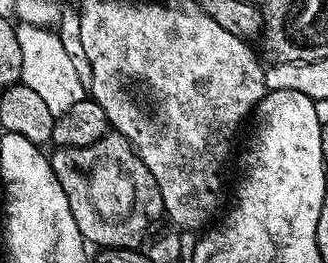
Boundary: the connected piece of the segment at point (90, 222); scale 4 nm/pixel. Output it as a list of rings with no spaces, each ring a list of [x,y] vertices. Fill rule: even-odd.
[[[106,135],[103,140],[91,143],[87,147],[78,149],[57,147],[52,151],[54,152],[51,153],[53,170],[71,203],[71,215],[75,215],[75,223],[86,242],[93,244],[94,241],[97,247],[104,246],[106,243],[116,243],[119,239],[119,227],[123,227],[123,217],[133,217],[133,213],[137,213],[137,209],[145,209],[145,213],[149,213],[149,209],[153,209],[153,205],[157,205],[159,212],[164,214],[165,204],[159,187],[155,183],[151,171],[147,171],[143,159],[139,159],[139,155],[127,138],[120,135]],[[129,161],[137,161],[137,165],[129,165]],[[108,165],[117,168],[120,172],[124,169],[137,169],[137,173],[129,173],[129,177],[133,177],[133,181],[137,181],[137,189],[141,189],[141,193],[137,193],[137,197],[133,197],[133,209],[129,209],[129,213],[115,215],[114,218],[97,211],[97,201],[94,201],[91,195],[91,192],[94,191],[94,177],[97,177],[97,173]]]

